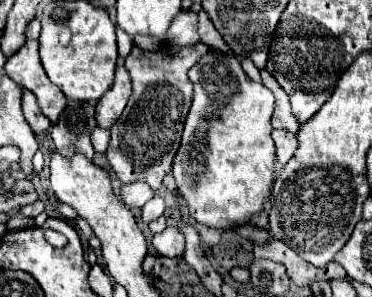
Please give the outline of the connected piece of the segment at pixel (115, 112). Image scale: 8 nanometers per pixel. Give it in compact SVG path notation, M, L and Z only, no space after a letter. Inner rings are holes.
M120 62L116 66L116 80L114 80L112 88L96 104L96 122L100 128L110 130L112 124L116 124L116 120L120 118L130 94L132 94L130 76L128 76L124 64Z

